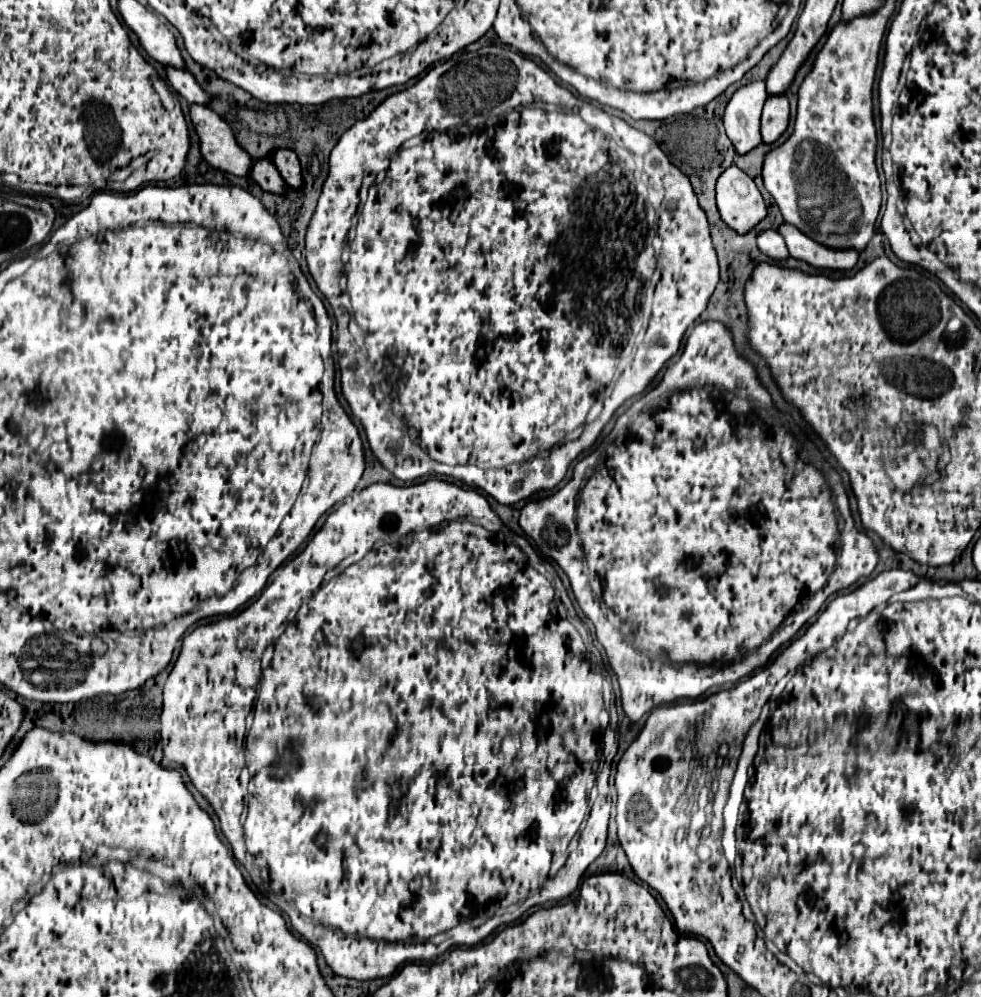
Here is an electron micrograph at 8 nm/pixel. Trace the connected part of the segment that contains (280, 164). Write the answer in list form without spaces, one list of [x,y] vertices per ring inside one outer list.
[[[276,149],[272,153],[272,163],[278,167],[282,179],[290,187],[300,187],[302,185],[302,175],[300,175],[300,161],[292,149]]]

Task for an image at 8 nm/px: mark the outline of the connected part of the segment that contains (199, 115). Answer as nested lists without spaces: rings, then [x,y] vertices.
[[[192,103],[190,119],[200,139],[200,153],[208,165],[232,175],[248,175],[250,155],[236,143],[230,127],[212,109]]]

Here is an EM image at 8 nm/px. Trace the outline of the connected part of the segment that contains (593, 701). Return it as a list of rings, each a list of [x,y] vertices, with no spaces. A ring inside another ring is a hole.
[[[430,478],[424,481],[424,483],[412,484],[408,487],[396,486],[388,482],[374,483],[374,485],[362,489],[362,491],[358,491],[358,493],[354,493],[352,497],[348,497],[348,501],[342,501],[340,505],[336,505],[334,511],[328,515],[326,523],[322,525],[322,529],[318,529],[316,535],[308,541],[306,548],[295,556],[294,559],[286,562],[289,564],[279,568],[280,577],[278,581],[266,586],[260,598],[253,602],[247,609],[240,611],[238,615],[230,615],[230,617],[218,619],[218,621],[214,621],[214,623],[200,625],[200,627],[196,627],[190,635],[186,635],[184,641],[182,641],[178,659],[176,659],[176,663],[174,663],[174,667],[172,667],[172,671],[170,671],[170,675],[168,675],[168,679],[166,679],[166,685],[164,685],[164,707],[162,707],[162,717],[160,717],[160,719],[162,719],[162,731],[160,731],[160,735],[162,735],[164,755],[166,755],[170,761],[174,761],[176,765],[184,765],[184,767],[186,767],[186,771],[188,771],[188,775],[190,775],[194,787],[196,787],[196,789],[208,799],[208,803],[214,807],[214,811],[216,811],[216,815],[218,815],[218,819],[220,819],[220,829],[222,829],[222,833],[226,835],[226,839],[228,839],[230,845],[234,845],[234,841],[232,841],[230,837],[236,835],[236,833],[242,833],[242,827],[244,827],[244,845],[246,845],[248,853],[252,855],[252,865],[256,863],[256,867],[262,869],[262,881],[264,881],[264,885],[268,887],[268,891],[272,891],[272,895],[278,895],[278,897],[286,899],[288,905],[290,905],[290,907],[288,907],[288,909],[290,909],[288,917],[290,922],[292,922],[292,932],[299,933],[295,935],[305,942],[310,943],[312,947],[316,947],[316,949],[324,955],[328,967],[330,967],[336,975],[350,977],[350,979],[358,979],[358,981],[388,977],[388,975],[392,975],[402,963],[408,963],[408,961],[428,961],[428,959],[432,959],[432,957],[442,955],[448,947],[454,947],[454,945],[466,945],[466,947],[478,945],[478,943],[484,941],[494,929],[498,929],[500,925],[508,925],[508,923],[516,921],[524,911],[528,911],[530,907],[534,907],[534,905],[538,905],[538,903],[540,903],[540,905],[542,905],[542,903],[556,903],[556,901],[554,901],[554,895],[546,895],[546,897],[542,895],[544,889],[548,889],[546,885],[548,885],[548,881],[550,881],[548,871],[550,871],[550,865],[552,865],[552,857],[554,857],[556,853],[564,853],[564,851],[566,851],[570,839],[572,839],[574,833],[578,831],[576,827],[578,827],[580,823],[584,823],[584,819],[588,817],[588,813],[590,813],[589,817],[586,819],[582,831],[580,831],[578,849],[576,849],[576,853],[570,853],[570,855],[568,855],[568,859],[566,859],[566,863],[564,863],[564,875],[558,875],[558,887],[564,883],[564,893],[558,893],[558,903],[560,903],[560,899],[572,895],[572,893],[578,889],[580,877],[584,875],[584,871],[588,869],[588,865],[590,865],[592,861],[596,861],[596,857],[600,857],[600,853],[602,853],[604,847],[606,847],[606,831],[608,831],[611,813],[608,791],[606,791],[606,789],[600,789],[598,803],[593,803],[591,811],[589,801],[594,801],[597,796],[596,779],[598,777],[599,761],[603,756],[604,731],[607,728],[611,728],[611,732],[615,734],[619,731],[619,718],[616,712],[616,705],[622,705],[620,683],[618,683],[616,673],[614,673],[614,678],[606,677],[606,670],[612,670],[612,667],[610,667],[606,649],[602,647],[602,643],[600,643],[598,637],[596,637],[596,627],[594,627],[594,624],[589,625],[586,622],[575,624],[577,619],[580,620],[580,617],[573,606],[566,588],[553,567],[544,559],[537,564],[528,563],[528,557],[514,545],[512,539],[506,539],[506,537],[504,537],[504,533],[500,531],[500,527],[504,527],[504,525],[502,525],[502,521],[494,515],[494,511],[490,509],[486,497],[482,497],[482,495],[476,493],[476,491],[464,491],[464,489],[456,487],[454,483],[448,483],[448,481],[438,478]],[[386,517],[392,519],[392,523],[394,523],[394,519],[396,519],[398,525],[396,525],[396,527],[388,527],[388,523],[382,521],[382,519],[386,519]],[[360,551],[368,551],[368,553],[360,559],[360,557],[356,555],[356,553],[360,553]],[[354,555],[356,555],[356,559],[358,559],[354,565],[346,567],[346,571],[344,571],[340,577],[332,577],[328,583],[323,583],[327,571],[336,567],[340,561],[344,561],[344,559],[348,559],[348,557],[354,557]],[[276,609],[278,609],[278,617],[280,617],[280,619],[278,619],[278,625],[286,623],[286,621],[290,621],[290,623],[286,623],[286,631],[282,631],[282,635],[278,635],[278,637],[274,639],[274,657],[272,657],[272,663],[270,663],[268,669],[262,671],[262,653],[264,653],[264,649],[266,649],[266,643],[262,643],[262,647],[260,647],[260,643],[254,643],[254,647],[250,645],[250,633],[252,633],[252,631],[250,631],[250,629],[252,629],[250,625],[256,625],[256,619],[262,621],[262,619],[272,619],[272,617],[276,617],[276,615],[274,615]],[[542,703],[550,705],[550,711],[554,709],[554,713],[550,713],[550,717],[552,717],[550,721],[552,721],[552,723],[550,723],[550,725],[546,723],[546,729],[550,729],[550,733],[548,733],[546,737],[542,737],[542,743],[546,743],[546,747],[542,747],[542,751],[546,751],[546,755],[542,755],[542,763],[538,763],[538,777],[546,775],[546,771],[552,769],[552,773],[554,773],[554,775],[552,775],[552,777],[554,777],[552,781],[548,781],[548,779],[540,779],[540,781],[538,781],[536,775],[532,775],[532,771],[530,771],[530,763],[532,763],[532,759],[534,759],[532,753],[536,751],[536,729],[540,727],[540,715],[548,711],[548,709],[544,709]],[[252,709],[254,709],[254,723],[252,723],[250,735],[248,735],[248,749],[244,751],[246,719],[248,719],[248,715],[252,713]],[[286,719],[288,719],[288,721],[292,719],[290,723],[292,723],[292,727],[294,727],[294,733],[298,733],[298,727],[300,727],[300,729],[304,729],[304,725],[308,727],[308,719],[314,719],[314,723],[310,723],[310,727],[308,727],[308,735],[304,735],[304,743],[300,745],[300,751],[302,751],[302,749],[306,751],[306,757],[308,757],[308,763],[310,763],[310,777],[314,777],[314,783],[310,781],[310,777],[306,777],[306,773],[302,775],[302,771],[300,771],[300,763],[298,763],[298,761],[302,761],[302,757],[298,759],[298,753],[284,753],[284,751],[282,751],[284,743],[282,743],[280,731],[286,731]],[[244,765],[246,765],[246,769],[248,769],[248,773],[250,773],[250,779],[248,779],[248,817],[246,817],[246,821],[244,821],[244,825],[242,825],[242,823],[240,823],[240,815],[242,815],[242,809],[244,809],[244,793],[242,793],[242,787],[240,787],[240,773],[242,773]],[[314,785],[316,785],[316,795],[322,795],[322,803],[314,803],[314,801],[312,801],[312,797],[314,797],[314,795],[312,795],[312,793],[314,793]],[[310,807],[318,807],[318,819],[310,819],[310,815],[306,815],[306,811],[310,811]]]

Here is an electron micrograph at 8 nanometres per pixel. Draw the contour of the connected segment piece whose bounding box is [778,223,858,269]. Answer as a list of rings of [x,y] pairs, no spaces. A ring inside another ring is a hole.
[[[790,223],[778,225],[778,233],[784,237],[792,257],[802,259],[818,269],[852,269],[858,261],[858,253],[854,249],[824,247]]]

